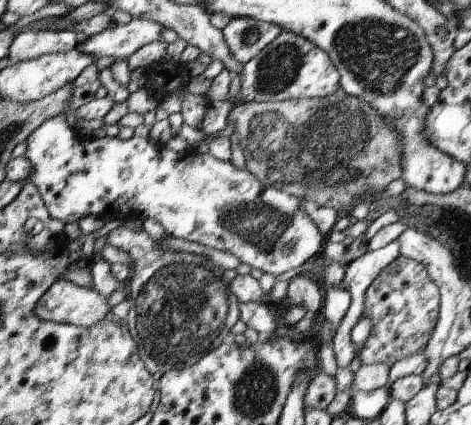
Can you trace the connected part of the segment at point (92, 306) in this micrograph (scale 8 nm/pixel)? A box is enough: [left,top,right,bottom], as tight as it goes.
[33,279,109,329]

